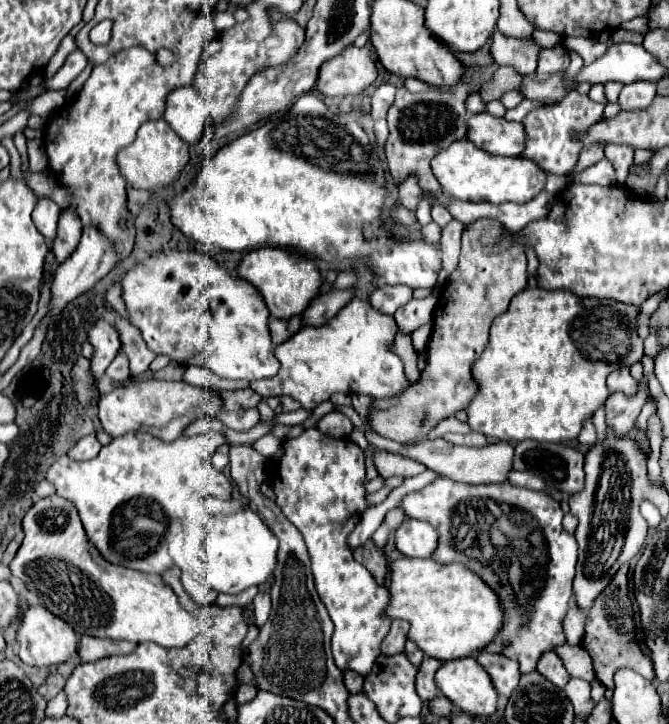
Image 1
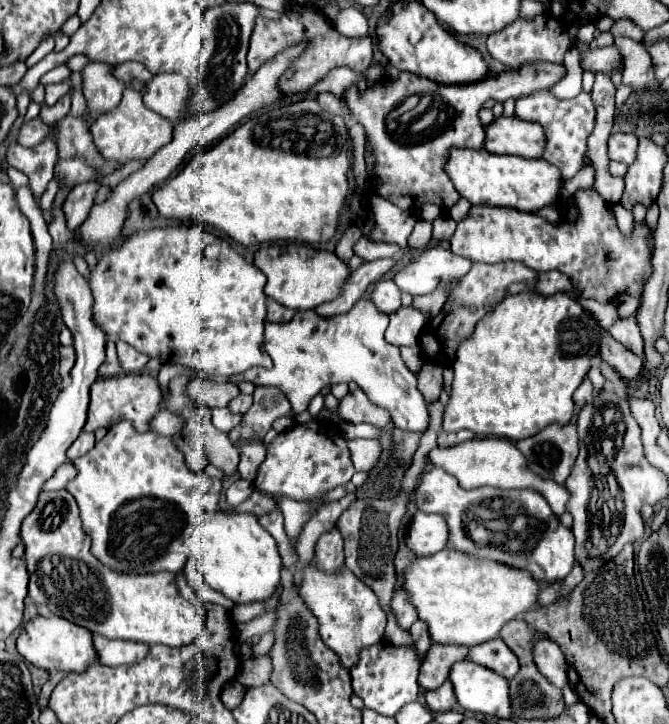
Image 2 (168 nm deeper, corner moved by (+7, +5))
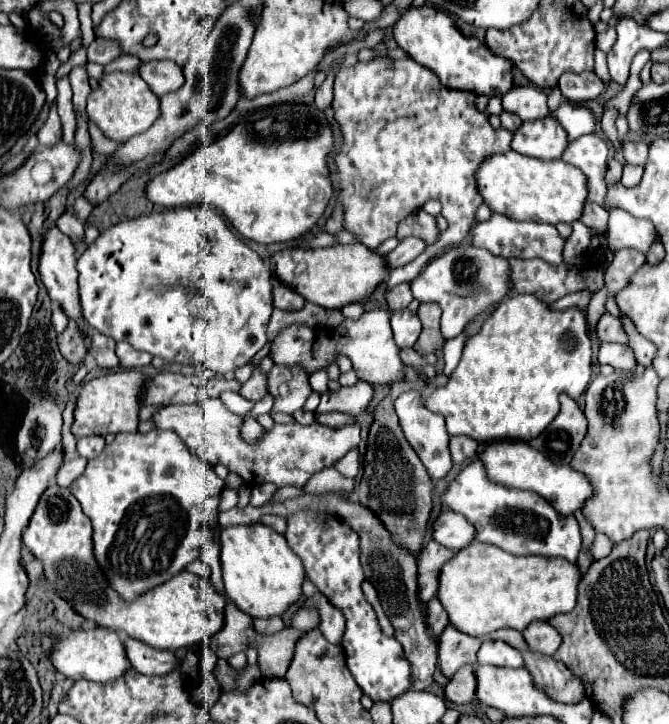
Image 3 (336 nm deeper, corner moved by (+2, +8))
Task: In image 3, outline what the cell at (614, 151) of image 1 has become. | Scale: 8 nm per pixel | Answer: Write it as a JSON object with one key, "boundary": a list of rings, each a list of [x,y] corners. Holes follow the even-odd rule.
{"boundary":[[[624,143],[624,157],[630,165],[644,165],[648,159],[648,145],[646,143]]]}

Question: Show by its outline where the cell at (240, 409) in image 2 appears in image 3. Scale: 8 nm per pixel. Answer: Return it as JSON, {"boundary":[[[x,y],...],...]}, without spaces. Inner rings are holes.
{"boundary":[[[256,367],[252,371],[252,377],[242,385],[240,395],[250,401],[260,401],[266,393],[268,393],[268,377],[260,371],[260,367]]]}

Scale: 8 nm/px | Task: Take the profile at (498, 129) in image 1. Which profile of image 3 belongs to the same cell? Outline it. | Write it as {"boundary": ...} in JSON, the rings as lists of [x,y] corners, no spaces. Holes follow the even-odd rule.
{"boundary":[[[554,117],[526,121],[514,133],[512,149],[542,161],[560,159],[568,147],[568,135]]]}

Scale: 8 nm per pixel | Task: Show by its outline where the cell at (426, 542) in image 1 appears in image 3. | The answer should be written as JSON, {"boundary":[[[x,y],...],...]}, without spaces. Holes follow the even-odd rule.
{"boundary":[[[444,511],[434,523],[434,539],[456,553],[474,541],[474,529],[464,515],[458,515],[456,511]]]}

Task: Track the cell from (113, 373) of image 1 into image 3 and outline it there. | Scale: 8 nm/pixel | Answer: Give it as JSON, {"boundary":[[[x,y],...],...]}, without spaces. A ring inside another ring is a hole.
{"boundary":[[[90,331],[90,349],[88,353],[94,357],[98,367],[114,369],[118,367],[118,357],[114,353],[114,339],[108,339],[106,335],[100,335],[98,331]]]}

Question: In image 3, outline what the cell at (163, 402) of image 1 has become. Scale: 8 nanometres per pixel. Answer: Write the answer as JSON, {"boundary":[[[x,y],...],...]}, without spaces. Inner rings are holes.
{"boundary":[[[116,371],[104,377],[92,379],[80,387],[76,409],[74,409],[74,423],[72,433],[76,437],[90,437],[108,433],[130,433],[138,427],[138,411],[140,411],[140,387],[144,385],[144,375],[136,371]]]}

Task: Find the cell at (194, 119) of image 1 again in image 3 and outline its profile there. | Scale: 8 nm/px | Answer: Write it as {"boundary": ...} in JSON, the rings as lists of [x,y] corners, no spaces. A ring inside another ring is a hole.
{"boundary":[[[146,61],[138,67],[138,73],[158,97],[178,91],[184,85],[182,69],[172,61]]]}

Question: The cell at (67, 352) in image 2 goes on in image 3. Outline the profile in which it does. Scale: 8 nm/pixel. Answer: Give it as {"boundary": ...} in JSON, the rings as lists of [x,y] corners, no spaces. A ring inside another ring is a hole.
{"boundary":[[[70,321],[68,327],[58,335],[58,347],[60,353],[74,365],[80,365],[86,357],[86,343],[84,343],[84,333],[80,331],[76,321]]]}

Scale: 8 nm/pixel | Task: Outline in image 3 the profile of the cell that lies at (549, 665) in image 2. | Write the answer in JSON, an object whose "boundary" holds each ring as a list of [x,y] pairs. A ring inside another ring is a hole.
{"boundary":[[[534,621],[522,635],[524,635],[528,647],[542,655],[554,655],[562,641],[558,631],[554,627],[550,627],[550,623],[542,623],[542,621]]]}

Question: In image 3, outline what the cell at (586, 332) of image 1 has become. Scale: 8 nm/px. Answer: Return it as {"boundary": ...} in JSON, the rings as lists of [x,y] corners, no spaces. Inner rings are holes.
{"boundary":[[[512,295],[502,301],[498,309],[482,323],[480,331],[472,335],[460,359],[460,365],[450,375],[448,383],[438,389],[430,389],[422,395],[422,403],[428,411],[446,415],[450,411],[450,435],[466,435],[480,443],[502,441],[502,439],[520,439],[530,441],[552,419],[558,415],[560,403],[558,395],[562,389],[572,389],[572,399],[578,399],[588,387],[592,369],[590,369],[590,337],[586,331],[586,319],[578,307],[566,309],[564,313],[554,313],[538,301],[534,295]]]}

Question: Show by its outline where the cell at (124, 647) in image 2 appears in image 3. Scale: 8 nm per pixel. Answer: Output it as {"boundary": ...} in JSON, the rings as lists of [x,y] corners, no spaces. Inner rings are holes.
{"boundary":[[[128,639],[124,645],[130,665],[142,675],[168,675],[180,663],[180,659],[172,651],[152,649],[150,645],[136,639]]]}

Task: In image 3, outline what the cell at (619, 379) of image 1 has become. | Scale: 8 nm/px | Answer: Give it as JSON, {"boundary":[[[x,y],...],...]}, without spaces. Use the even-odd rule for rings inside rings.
{"boundary":[[[604,313],[598,323],[596,323],[596,333],[602,341],[614,341],[614,343],[622,343],[626,345],[628,343],[628,337],[622,329],[622,323],[618,317],[610,315],[610,313]]]}

